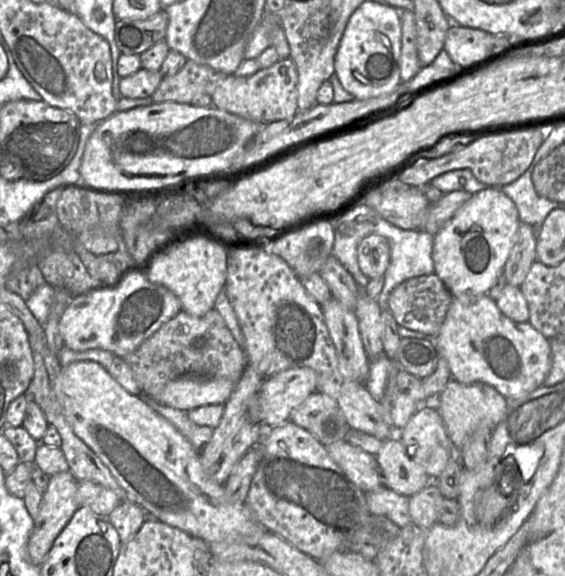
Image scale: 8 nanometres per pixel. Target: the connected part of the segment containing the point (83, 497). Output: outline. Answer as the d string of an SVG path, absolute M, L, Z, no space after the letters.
M79 481L77 497L80 506L87 506L102 516L109 516L122 502L115 492L91 481Z

